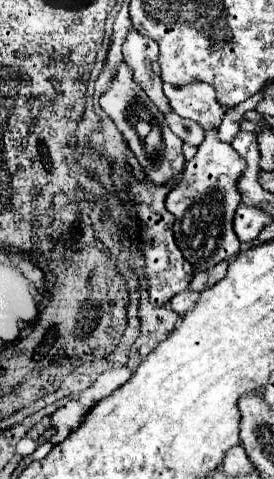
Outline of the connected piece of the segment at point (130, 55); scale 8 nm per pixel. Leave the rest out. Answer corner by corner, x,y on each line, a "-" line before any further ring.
129,32
123,44
123,60
133,70
133,80
143,88
143,92
151,98
151,102
159,108
161,114
171,112
169,100
163,94
163,80
159,78
159,62
157,62
159,48
157,44
141,36
139,32

